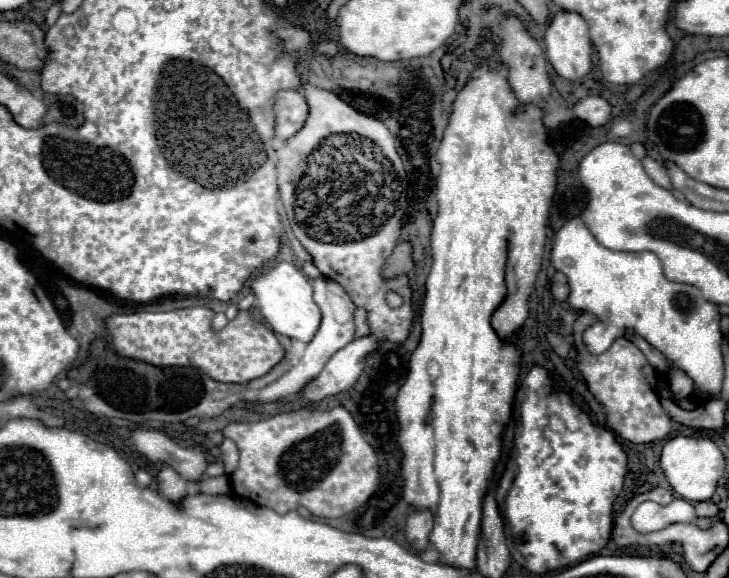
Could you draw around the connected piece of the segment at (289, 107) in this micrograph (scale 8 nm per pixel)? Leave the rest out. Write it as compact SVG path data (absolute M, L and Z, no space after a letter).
M279 90L275 94L275 136L291 138L303 126L307 104L297 90Z

